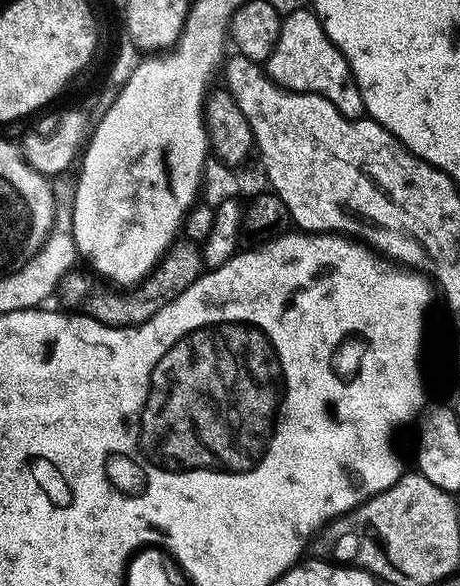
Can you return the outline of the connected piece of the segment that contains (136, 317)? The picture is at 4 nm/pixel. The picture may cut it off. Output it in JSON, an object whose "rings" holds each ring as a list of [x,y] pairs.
{"rings":[[[179,239],[170,246],[166,256],[158,262],[157,268],[150,273],[149,277],[136,288],[125,292],[128,294],[122,297],[114,293],[101,293],[94,286],[95,278],[93,276],[85,277],[84,274],[78,272],[71,271],[64,275],[64,279],[56,290],[57,300],[62,300],[67,310],[81,310],[85,316],[95,317],[104,325],[125,327],[143,325],[148,319],[152,319],[152,315],[156,315],[156,311],[160,311],[160,307],[176,299],[176,295],[188,291],[188,287],[192,287],[192,283],[196,283],[196,279],[202,276],[204,262],[199,242]]]}

